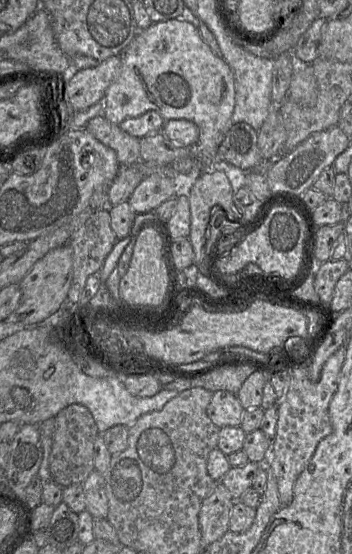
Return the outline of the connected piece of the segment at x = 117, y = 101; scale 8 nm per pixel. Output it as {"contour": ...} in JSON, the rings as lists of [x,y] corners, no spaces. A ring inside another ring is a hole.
{"contour":[[[183,16],[177,17],[176,19],[152,23],[147,29],[139,30],[132,42],[120,55],[122,58],[120,73],[107,88],[104,96],[104,117],[110,122],[119,125],[122,121],[128,118],[139,117],[147,111],[156,111],[165,119],[165,121],[171,119],[189,120],[195,123],[199,128],[199,138],[197,143],[194,146],[186,146],[192,147],[192,156],[196,163],[201,166],[202,172],[214,172],[217,169],[221,169],[221,161],[217,159],[217,150],[232,123],[232,114],[235,107],[234,75],[223,57],[215,55],[208,44],[201,38],[194,23],[192,21],[184,21]]]}

